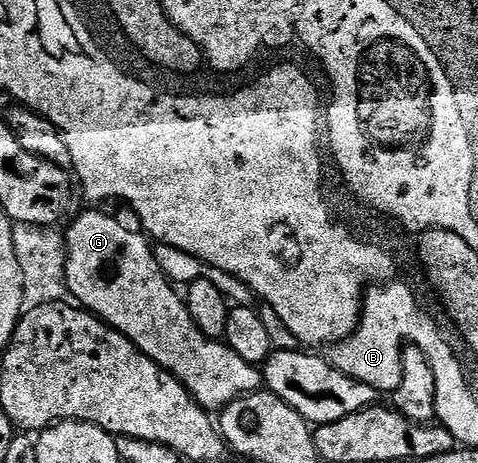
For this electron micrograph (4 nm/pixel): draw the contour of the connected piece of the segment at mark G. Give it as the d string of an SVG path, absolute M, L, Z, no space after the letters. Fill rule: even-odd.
M85 211L70 225L67 230L66 283L71 293L82 301L84 310L96 315L102 323L108 323L120 335L126 335L152 363L158 363L164 371L172 373L193 394L194 401L210 413L220 412L240 395L262 390L263 375L254 364L243 361L243 357L223 341L209 339L203 329L195 325L182 292L177 292L180 290L160 268L154 255L154 244L140 230L137 231L124 227L119 220L101 211Z

